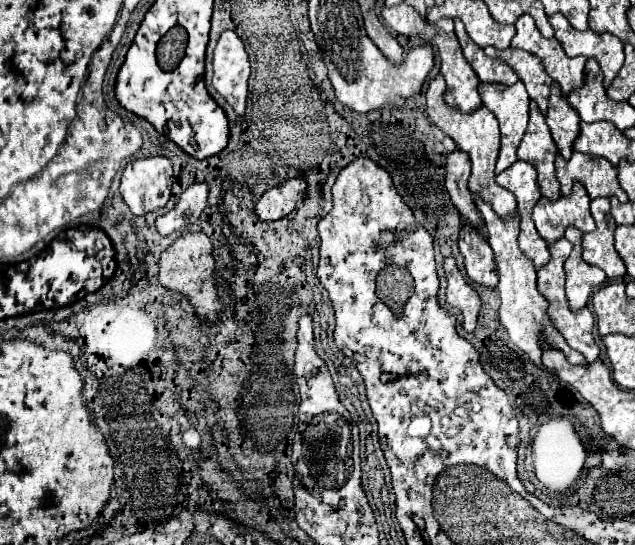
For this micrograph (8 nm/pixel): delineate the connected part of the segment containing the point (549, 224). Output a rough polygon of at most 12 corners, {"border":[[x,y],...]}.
{"border":[[582,185],[568,197],[542,197],[532,221],[546,243],[562,239],[570,225],[596,227]]}

